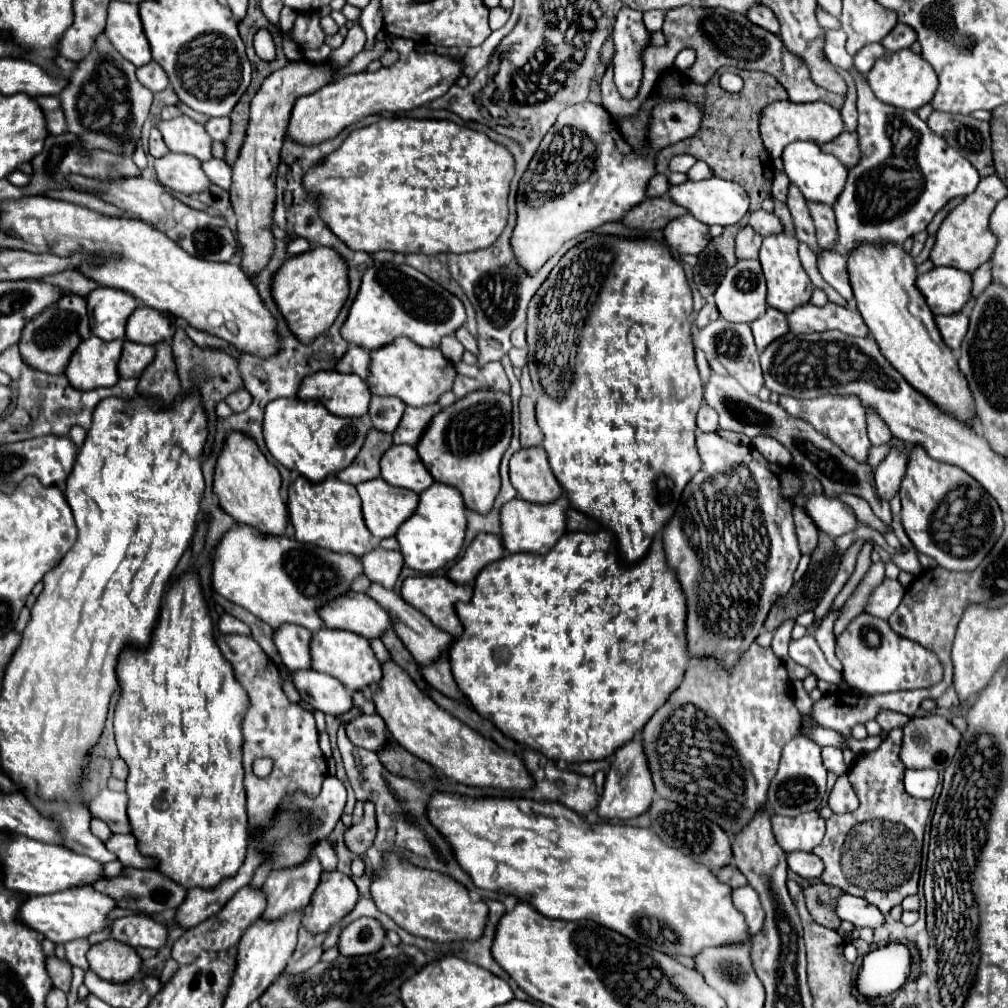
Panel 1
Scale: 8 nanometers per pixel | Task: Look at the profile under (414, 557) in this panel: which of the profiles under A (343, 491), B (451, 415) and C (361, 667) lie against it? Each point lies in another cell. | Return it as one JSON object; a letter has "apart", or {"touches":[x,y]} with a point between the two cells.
{"A":"apart","B":{"touches":[455,489]},"C":"apart"}

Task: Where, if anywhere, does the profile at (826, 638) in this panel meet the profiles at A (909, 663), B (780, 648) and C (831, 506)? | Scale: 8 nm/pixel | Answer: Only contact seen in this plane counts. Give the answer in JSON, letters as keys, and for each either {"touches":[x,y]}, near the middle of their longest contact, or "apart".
{"A":{"touches":[837,656]},"B":"apart","C":"apart"}

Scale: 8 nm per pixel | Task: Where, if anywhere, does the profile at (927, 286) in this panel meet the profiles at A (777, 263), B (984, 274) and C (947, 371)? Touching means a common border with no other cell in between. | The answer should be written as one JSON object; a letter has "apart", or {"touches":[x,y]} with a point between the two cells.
{"A":"apart","B":{"touches":[971,288]},"C":{"touches":[923,297]}}

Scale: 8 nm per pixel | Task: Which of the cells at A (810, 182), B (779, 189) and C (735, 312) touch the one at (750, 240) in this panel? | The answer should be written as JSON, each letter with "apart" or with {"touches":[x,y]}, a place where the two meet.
{"A":"apart","B":"apart","C":{"touches":[748,258]}}

